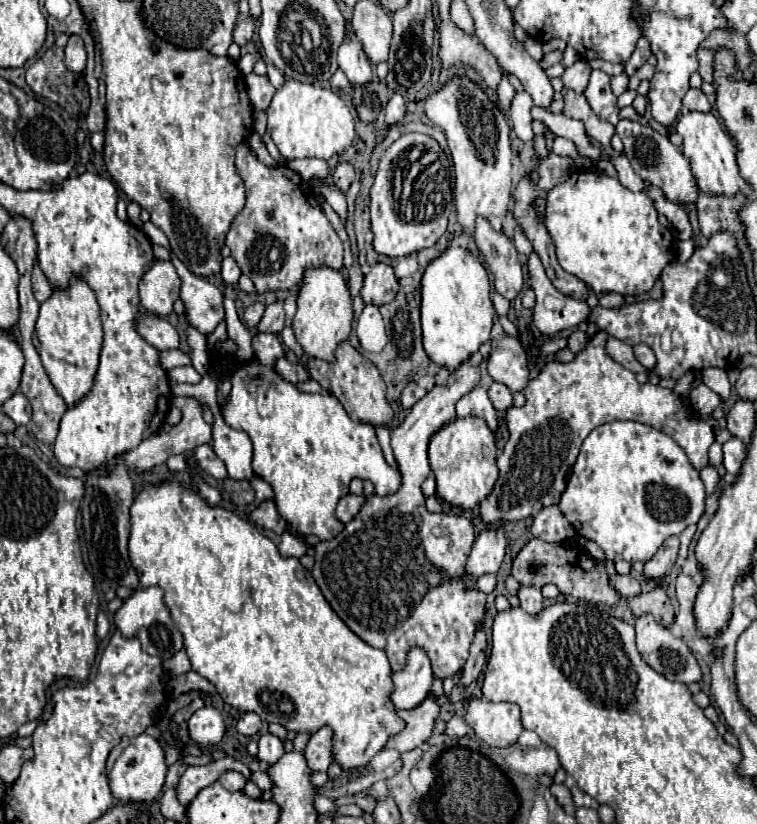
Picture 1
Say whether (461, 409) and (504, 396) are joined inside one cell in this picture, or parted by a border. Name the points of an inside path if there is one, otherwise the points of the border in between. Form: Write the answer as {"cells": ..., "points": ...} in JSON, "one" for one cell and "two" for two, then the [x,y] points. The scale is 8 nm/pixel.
{"cells":"two","points":[[487,390],[488,396],[490,397],[490,400],[492,401],[492,404],[494,405],[494,408],[497,411]]}

